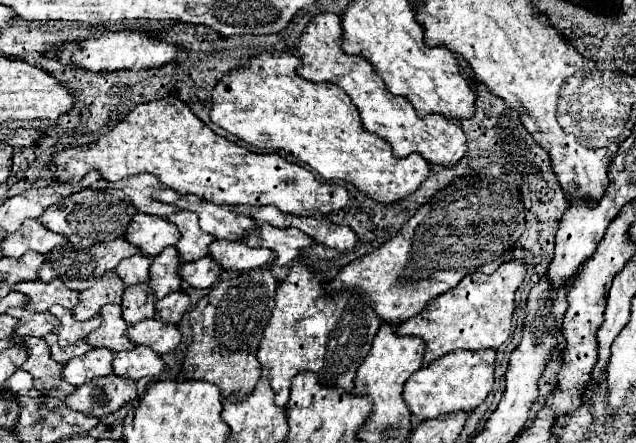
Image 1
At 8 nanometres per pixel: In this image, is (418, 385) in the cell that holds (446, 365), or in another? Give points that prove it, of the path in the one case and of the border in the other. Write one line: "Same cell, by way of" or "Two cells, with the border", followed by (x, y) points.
Same cell, by way of (421, 386)

